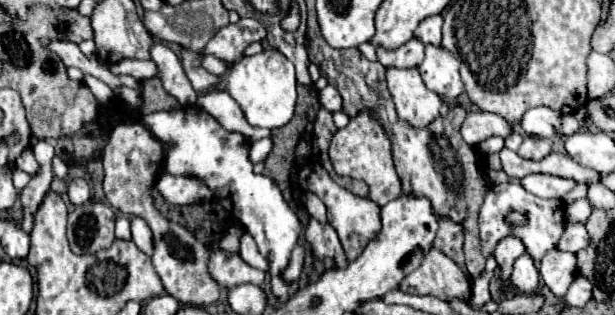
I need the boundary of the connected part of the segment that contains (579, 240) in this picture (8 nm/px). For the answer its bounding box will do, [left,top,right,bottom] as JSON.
[558,224,590,252]

